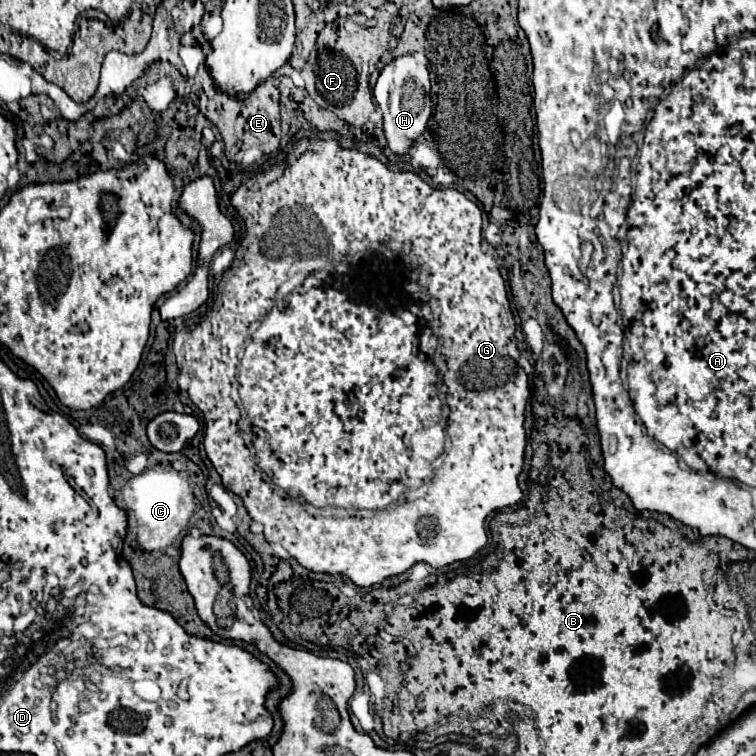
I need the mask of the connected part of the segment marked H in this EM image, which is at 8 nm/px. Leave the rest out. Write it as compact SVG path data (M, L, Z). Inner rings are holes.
M413 55L397 57L381 71L375 83L375 99L383 111L383 133L387 145L395 155L407 155L413 141L417 141L425 133L427 121L431 117L429 89L429 71L425 65L417 63Z

